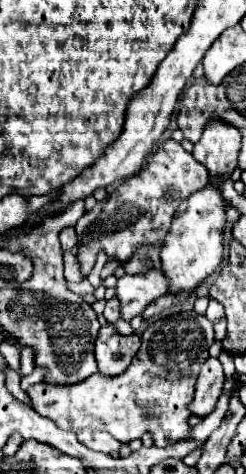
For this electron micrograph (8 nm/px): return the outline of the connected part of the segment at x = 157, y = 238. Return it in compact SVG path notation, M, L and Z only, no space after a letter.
M168 139L160 143L156 153L148 157L142 171L138 171L138 175L130 175L126 183L120 183L114 189L100 219L90 229L90 233L82 237L82 245L78 247L76 255L82 265L82 275L86 277L90 273L100 249L106 251L108 257L118 257L122 263L126 263L138 245L162 243L178 203L208 183L210 173L206 167L202 167L202 163L198 163L192 153L184 151L178 141Z

